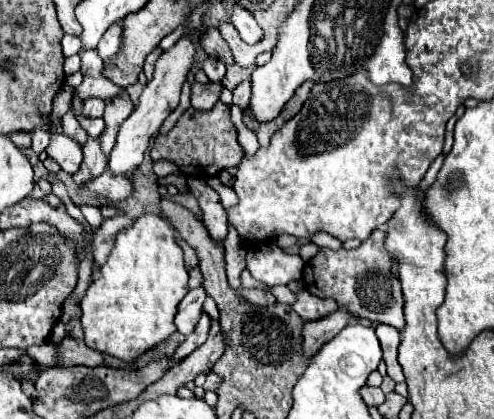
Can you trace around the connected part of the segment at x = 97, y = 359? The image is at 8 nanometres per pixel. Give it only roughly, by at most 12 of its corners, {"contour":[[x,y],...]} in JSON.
{"contour":[[78,316],[56,344],[56,368],[102,366],[102,354],[82,340]]}

